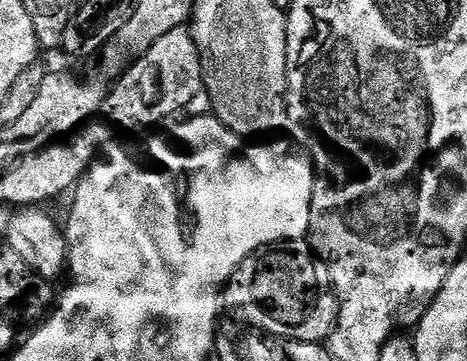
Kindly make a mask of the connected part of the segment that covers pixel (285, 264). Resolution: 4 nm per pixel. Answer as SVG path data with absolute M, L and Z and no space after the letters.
M306 239L283 240L279 244L268 244L265 248L258 248L231 276L231 281L223 290L222 307L235 320L248 324L248 329L258 330L280 341L300 340L323 344L339 317L339 300L335 297L335 288L331 284L329 270L323 261L315 255L315 249Z

